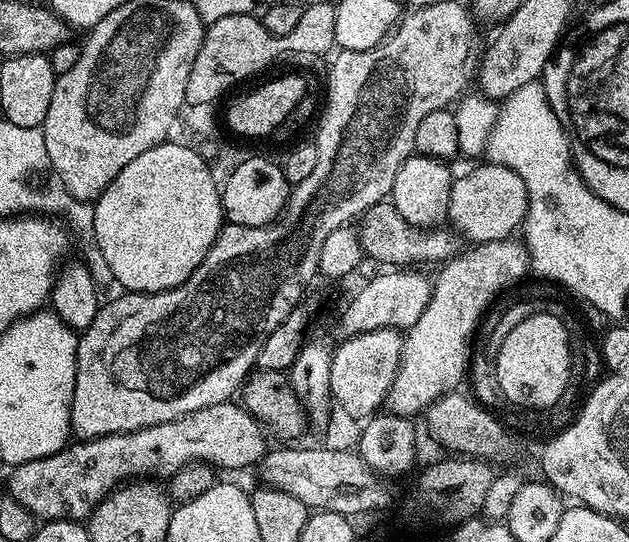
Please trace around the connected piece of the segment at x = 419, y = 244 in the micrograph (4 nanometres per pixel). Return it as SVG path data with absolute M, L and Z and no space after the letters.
M387 200L367 209L359 223L361 226L358 225L357 235L363 253L369 260L383 264L379 266L409 268L423 266L419 264L435 264L449 258L454 259L461 250L460 237L454 229L444 225L435 228L415 227L405 221L401 214L397 213L395 205Z

